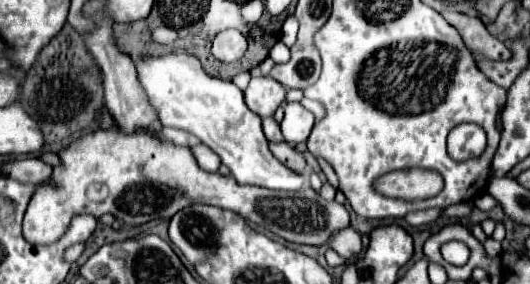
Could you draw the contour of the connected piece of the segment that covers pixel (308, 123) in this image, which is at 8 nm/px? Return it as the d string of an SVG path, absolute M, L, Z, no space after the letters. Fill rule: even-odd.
M287 103L285 117L281 121L281 133L287 143L305 143L313 129L313 113L301 107L301 103Z

